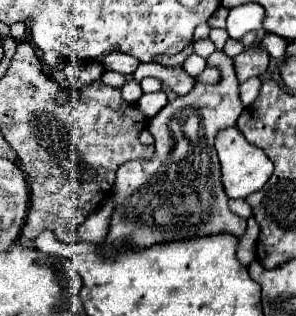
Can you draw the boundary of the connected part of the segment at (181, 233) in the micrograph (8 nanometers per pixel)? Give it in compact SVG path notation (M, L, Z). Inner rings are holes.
M214 50L206 62L220 70L220 82L196 84L186 96L168 102L150 120L150 134L156 140L154 158L126 162L118 168L112 188L116 210L106 244L128 236L134 248L148 248L158 242L220 232L230 232L234 236L244 234L246 220L228 208L228 196L220 182L220 162L214 148L214 136L224 128L236 126L244 106L238 98L232 58L222 50Z

